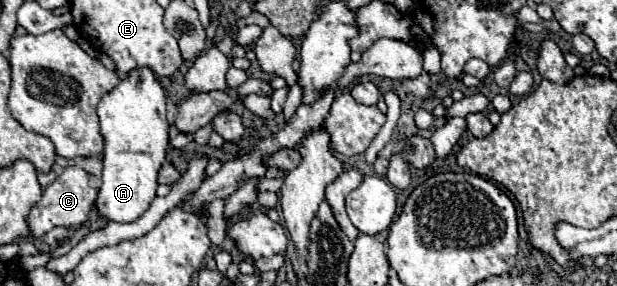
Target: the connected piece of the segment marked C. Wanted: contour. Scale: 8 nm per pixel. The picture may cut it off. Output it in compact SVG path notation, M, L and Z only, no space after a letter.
M64 167L64 171L56 177L56 181L50 187L46 187L40 203L34 205L30 215L28 215L32 235L36 235L36 237L44 235L46 231L50 231L54 227L60 227L60 225L78 229L80 225L86 223L96 195L98 195L98 191L90 185L90 173L86 169L82 169L82 167Z

